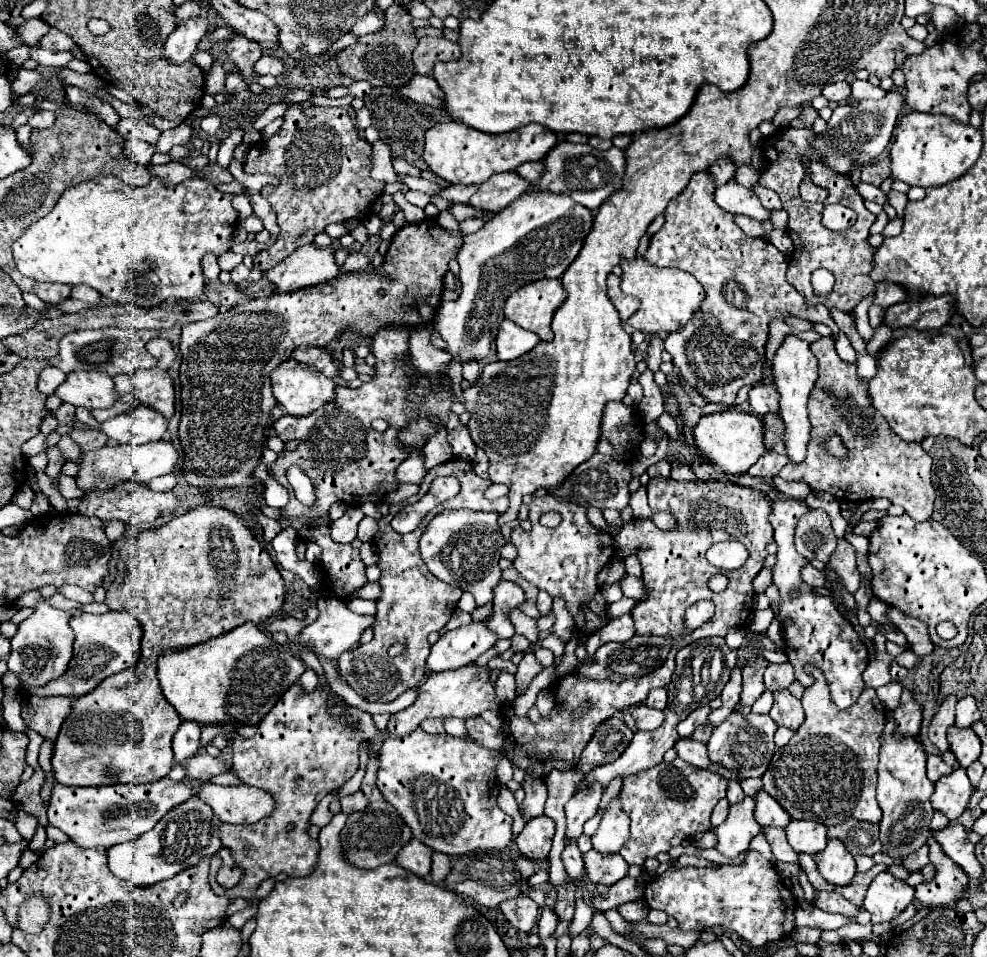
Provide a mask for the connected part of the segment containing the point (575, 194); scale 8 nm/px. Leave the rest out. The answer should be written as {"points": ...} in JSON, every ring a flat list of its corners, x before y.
{"points":[[559,141,557,147,549,151,545,157,545,175,541,177,539,185,531,187,531,191,553,191,553,193,563,193,573,197,573,201,589,207,589,209,599,209,601,203,619,191,623,187,623,175,625,175,625,151,611,147,607,151,597,151,589,145,577,145,577,143,567,143]]}

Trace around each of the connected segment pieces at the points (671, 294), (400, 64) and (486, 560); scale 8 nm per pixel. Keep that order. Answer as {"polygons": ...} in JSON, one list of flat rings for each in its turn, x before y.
{"polygons":[[[637,257,635,261,621,263,623,275,621,275,621,289,627,295,635,295,641,301,641,307,633,317,629,317,625,323,631,329,637,329,641,333,675,333,701,309,701,303,705,299,705,289,701,283,679,269,659,269,649,265,643,257]],[[394,3,385,12,385,20,381,31,361,37,355,47,343,49,335,55,339,71,351,81,369,81,373,87,403,87,417,73,411,59,411,53,419,43,411,25,413,18,404,6]],[[457,509,443,511,433,517,419,539,419,551,427,569,441,581,459,585,461,591,467,591,475,597,475,603,481,607,493,601,493,587,501,579,499,557,505,539,497,525,497,513]]]}

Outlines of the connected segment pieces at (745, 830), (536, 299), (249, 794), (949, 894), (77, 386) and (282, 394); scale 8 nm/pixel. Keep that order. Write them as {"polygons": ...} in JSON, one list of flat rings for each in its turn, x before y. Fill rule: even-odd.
{"polygons":[[[745,797,741,803,731,805,727,819,713,829,719,839,719,853,727,857,737,857,739,853,747,851,751,839,761,833,761,825,757,825,757,821,753,819,753,807,755,799]],[[541,279,511,293,505,301,503,315,523,329,535,331,541,341,551,341,551,319,565,299,561,279]],[[203,783,199,789,199,799,205,801,213,813,231,825,257,823,255,819,269,817,273,811,273,797,267,791,261,791,251,785,213,785],[237,819,253,819,253,821,237,821]],[[933,837,927,839,927,845,929,859,935,863,937,873,933,881,922,882,915,887,915,899,931,907,953,907,965,897,965,891,969,889,969,877,965,871,961,871,961,867,957,867,957,863,945,857]],[[71,371,67,379,55,389,55,395,69,405,93,409,107,409,117,401,113,379,103,371]],[[291,357,273,371,271,387,277,403,281,403,289,415,301,417,331,401,335,383,315,367,301,365]]]}

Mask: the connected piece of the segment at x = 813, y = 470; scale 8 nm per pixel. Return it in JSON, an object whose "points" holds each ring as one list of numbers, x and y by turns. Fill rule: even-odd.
{"points":[[775,319,771,323,771,333,769,333,769,343,767,343,767,363,771,363,775,351,781,347,781,343,787,335,795,335,810,344,815,342,813,347,815,347,815,357,819,361,819,379,817,379,817,383,811,391,811,397,809,397,809,419,811,419,813,429,811,429,811,443,807,447,807,459,799,465,787,463,779,471,779,475,787,481,805,481,815,491,833,493,833,495,837,495,839,501,861,503,861,501,867,501,867,499,873,499,873,497,887,497,891,503,901,505,905,509,905,513,909,517,913,517,915,521,927,521,933,513,933,501,935,501,935,491,931,487,931,465,933,465,933,461,923,451,921,443,903,441,899,435,893,433,893,429,887,425,885,417,877,409,873,409,873,405,867,397,867,383,859,381,855,365,849,365,843,359,839,359,839,355,835,351,835,339,833,337,821,337,814,330,800,332,789,327,784,320],[833,433,841,435,845,447,849,451,849,457,847,457,845,463,837,461,831,455,825,455,825,449,821,447,821,443,827,437,831,437]]}

